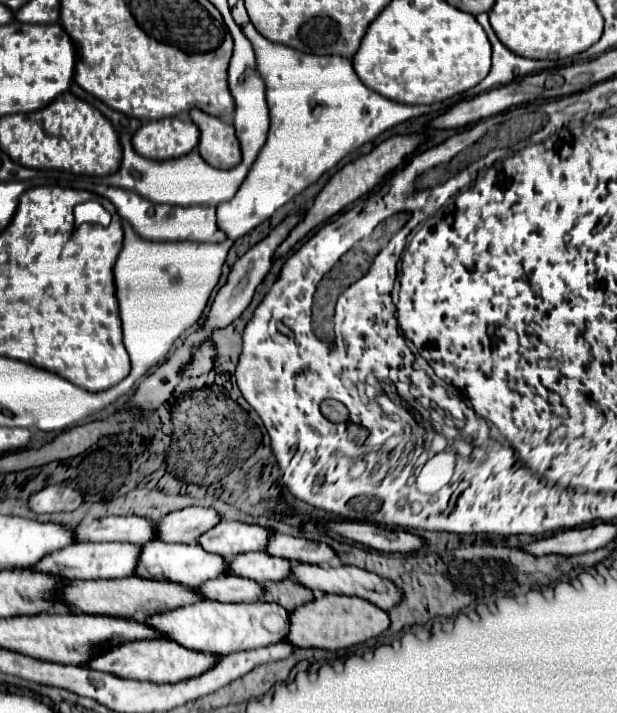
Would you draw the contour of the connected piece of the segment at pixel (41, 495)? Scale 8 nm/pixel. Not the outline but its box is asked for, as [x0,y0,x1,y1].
[28,485,82,515]

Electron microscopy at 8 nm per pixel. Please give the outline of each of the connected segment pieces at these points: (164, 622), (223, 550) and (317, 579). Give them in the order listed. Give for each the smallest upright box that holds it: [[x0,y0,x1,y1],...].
[[146,601,288,655],[198,521,268,557],[290,563,400,611]]

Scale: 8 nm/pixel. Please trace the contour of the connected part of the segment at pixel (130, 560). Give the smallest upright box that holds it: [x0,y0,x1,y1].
[22,543,140,579]

